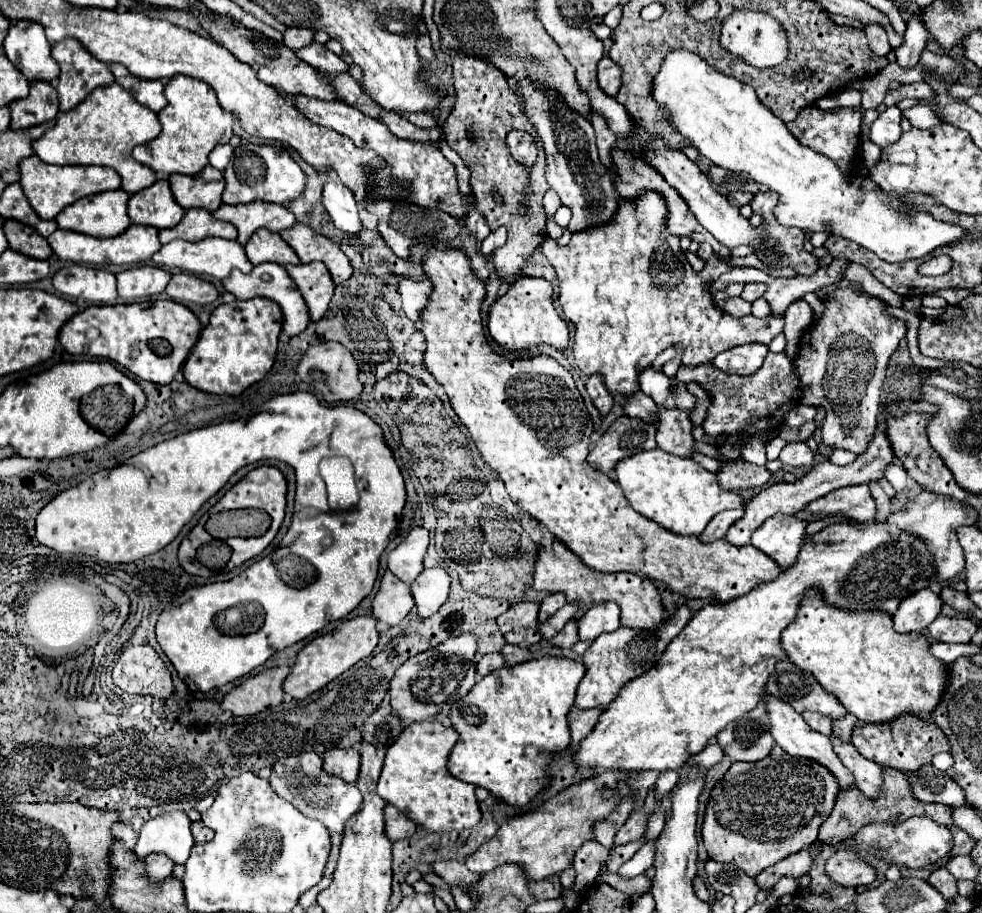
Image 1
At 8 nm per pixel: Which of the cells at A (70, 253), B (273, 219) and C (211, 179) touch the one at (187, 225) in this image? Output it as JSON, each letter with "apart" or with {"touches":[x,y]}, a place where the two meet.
{"A":{"touches":[159,237]},"B":{"touches":[227,222]},"C":{"touches":[200,208]}}

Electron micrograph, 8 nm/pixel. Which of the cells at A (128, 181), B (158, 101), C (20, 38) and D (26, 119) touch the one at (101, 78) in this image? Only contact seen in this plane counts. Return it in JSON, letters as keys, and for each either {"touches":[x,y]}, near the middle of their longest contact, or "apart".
{"A":{"touches":[87,96]},"B":{"touches":[112,73]},"C":{"touches":[57,63]},"D":{"touches":[57,96]}}

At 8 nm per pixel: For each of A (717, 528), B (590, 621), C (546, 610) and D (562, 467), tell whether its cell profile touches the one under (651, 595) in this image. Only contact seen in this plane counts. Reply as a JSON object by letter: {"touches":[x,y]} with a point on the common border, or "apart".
{"A":"apart","B":{"touches":[609,601]},"C":{"touches":[561,592]},"D":{"touches":[598,570]}}

